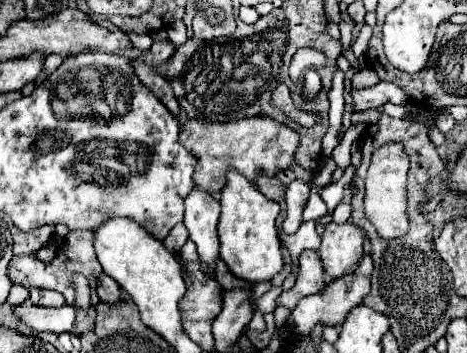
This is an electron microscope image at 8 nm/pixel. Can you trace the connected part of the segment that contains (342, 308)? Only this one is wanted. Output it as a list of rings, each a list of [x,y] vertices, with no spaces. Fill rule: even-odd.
[[[363,254],[357,270],[353,274],[347,274],[343,278],[337,278],[335,282],[327,282],[325,290],[317,296],[307,296],[303,298],[297,308],[291,312],[291,318],[289,318],[289,324],[293,324],[293,330],[297,334],[309,334],[313,324],[315,322],[321,322],[321,324],[329,324],[329,326],[341,326],[345,316],[349,314],[351,308],[359,306],[363,302],[363,298],[369,294],[371,290],[371,270],[373,270],[373,264],[371,264],[371,256],[369,254]]]

